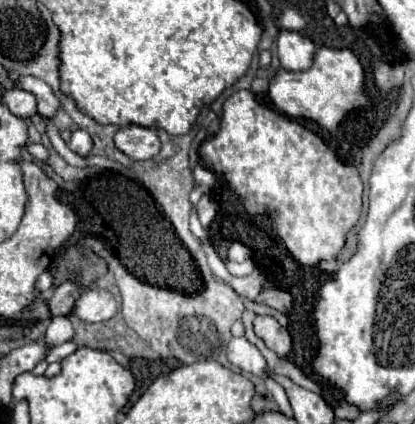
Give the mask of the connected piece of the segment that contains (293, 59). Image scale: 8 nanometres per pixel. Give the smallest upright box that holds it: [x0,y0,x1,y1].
[276,29,316,71]

